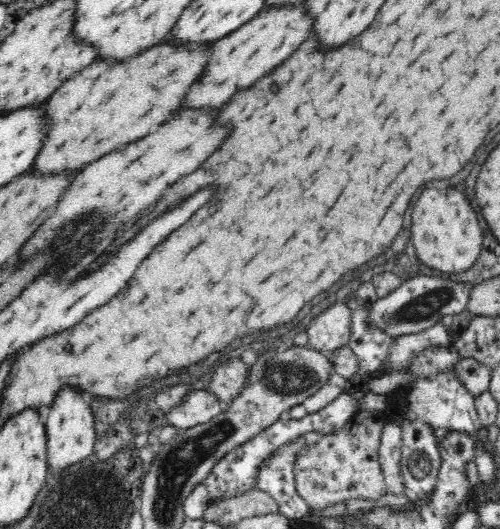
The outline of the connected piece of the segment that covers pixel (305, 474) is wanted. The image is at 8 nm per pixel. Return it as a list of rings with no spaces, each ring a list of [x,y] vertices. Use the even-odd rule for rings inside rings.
[[[358,409],[344,427],[337,429],[333,434],[321,436],[318,443],[307,445],[297,453],[293,469],[296,489],[308,507],[324,509],[347,499],[378,499],[388,493],[379,462],[379,441],[384,425],[383,414],[382,410]]]

